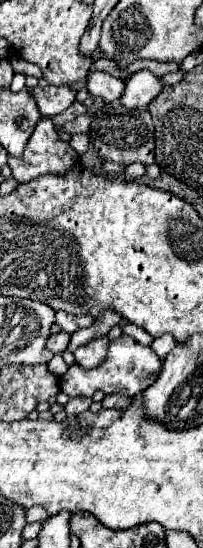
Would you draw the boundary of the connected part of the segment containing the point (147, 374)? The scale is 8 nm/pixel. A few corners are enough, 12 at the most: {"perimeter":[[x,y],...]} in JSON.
{"perimeter":[[131,336],[109,342],[93,370],[77,364],[59,378],[75,396],[135,394],[149,388],[163,360]]}

